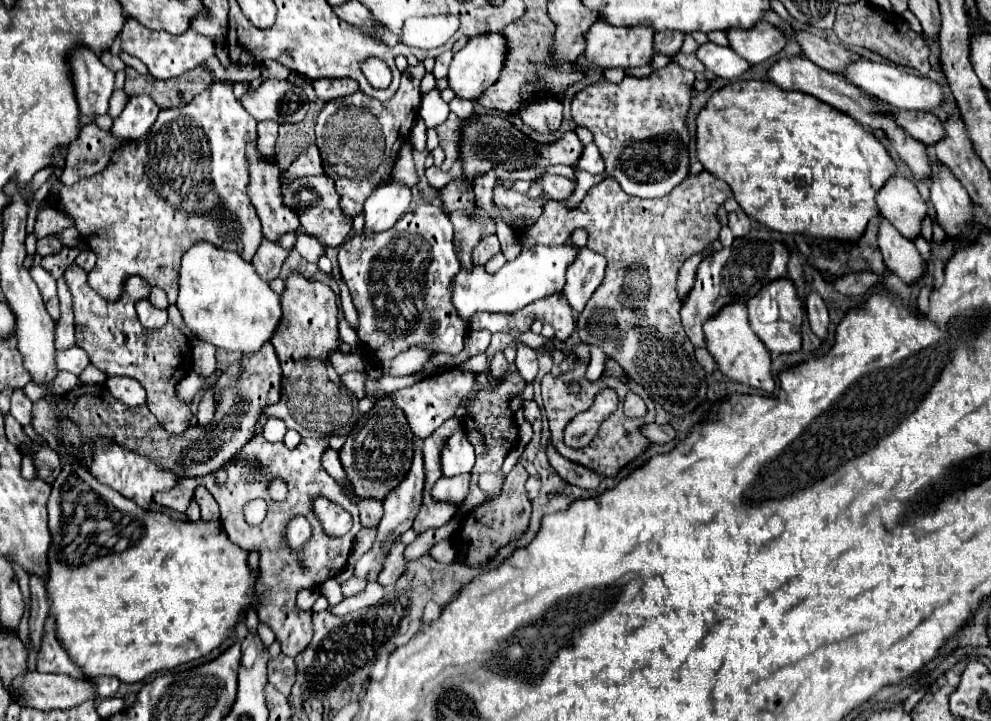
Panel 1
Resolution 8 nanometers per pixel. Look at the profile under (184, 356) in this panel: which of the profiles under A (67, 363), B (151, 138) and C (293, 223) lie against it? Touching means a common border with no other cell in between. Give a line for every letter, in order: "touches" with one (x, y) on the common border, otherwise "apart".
A: touches (85, 351)
B: touches (122, 287)
C: apart

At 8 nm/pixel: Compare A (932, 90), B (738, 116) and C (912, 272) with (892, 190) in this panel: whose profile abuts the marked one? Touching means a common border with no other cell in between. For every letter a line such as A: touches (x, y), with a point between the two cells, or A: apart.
A: apart
B: touches (879, 190)
C: touches (895, 227)

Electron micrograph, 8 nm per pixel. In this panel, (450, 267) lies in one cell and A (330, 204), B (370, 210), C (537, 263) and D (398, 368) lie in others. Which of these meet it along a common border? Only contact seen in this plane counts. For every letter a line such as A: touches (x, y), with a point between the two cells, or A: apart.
A: touches (346, 238)
B: touches (386, 229)
C: touches (451, 300)
D: touches (407, 350)

